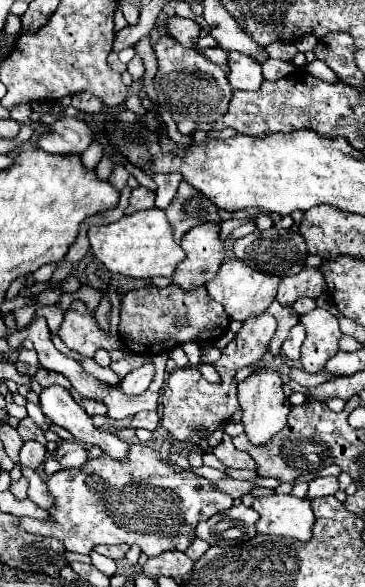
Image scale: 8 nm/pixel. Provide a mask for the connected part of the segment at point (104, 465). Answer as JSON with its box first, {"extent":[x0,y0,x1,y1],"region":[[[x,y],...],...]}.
{"extent":[19,445,233,557],"region":[[[129,445],[125,461],[101,455],[93,461],[87,461],[81,467],[61,469],[49,475],[45,479],[45,485],[53,497],[53,505],[47,509],[49,519],[21,517],[19,527],[33,535],[55,537],[65,545],[67,551],[75,551],[81,555],[89,555],[95,549],[95,545],[101,543],[139,545],[147,557],[159,557],[165,551],[185,551],[195,539],[195,527],[199,521],[205,521],[211,515],[233,507],[233,499],[227,493],[219,491],[211,481],[189,471],[177,473],[171,463],[161,459],[159,451],[147,445]]]}

